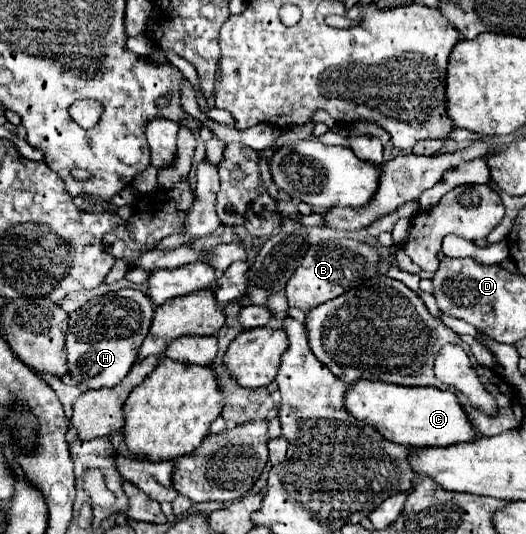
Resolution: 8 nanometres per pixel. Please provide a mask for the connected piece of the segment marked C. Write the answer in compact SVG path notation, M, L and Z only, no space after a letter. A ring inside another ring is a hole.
M358 380L352 388L346 390L346 394L344 394L344 408L346 408L346 410L350 412L350 416L354 416L356 420L368 422L370 426L374 426L386 440L396 442L396 444L402 444L402 446L446 446L446 444L460 444L460 442L472 440L472 438L476 436L476 430L474 430L474 426L466 420L466 414L464 414L462 406L458 404L456 396L454 396L452 392L448 392L448 390L438 390L438 388L430 388L430 386L414 386L414 388L410 388L410 386L396 386L396 384L386 384L386 382L374 382L374 384L370 384L370 380Z

